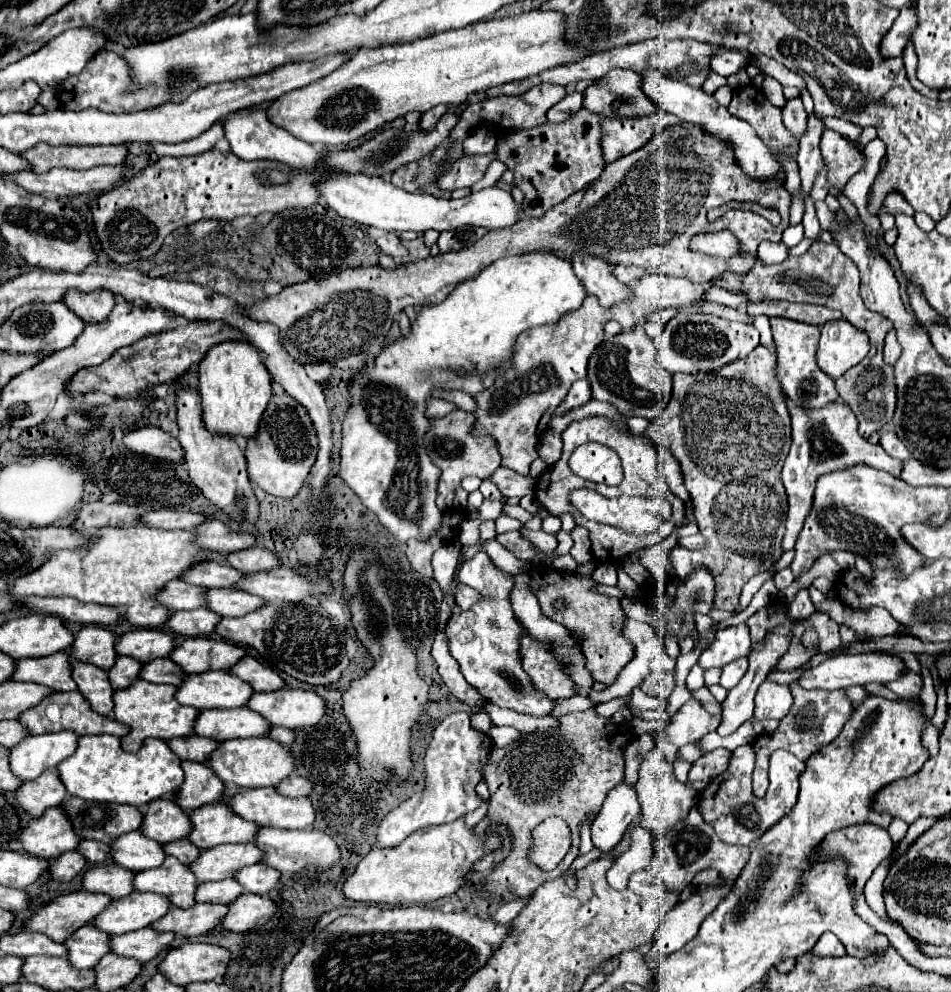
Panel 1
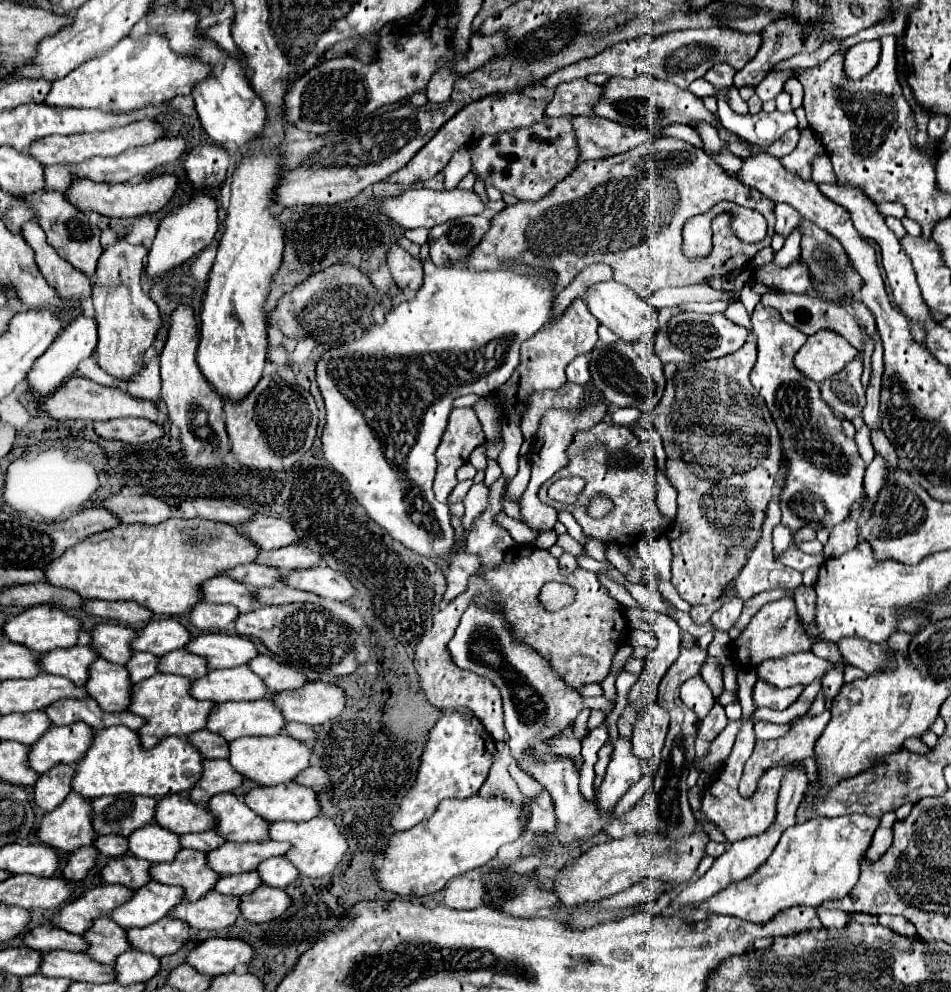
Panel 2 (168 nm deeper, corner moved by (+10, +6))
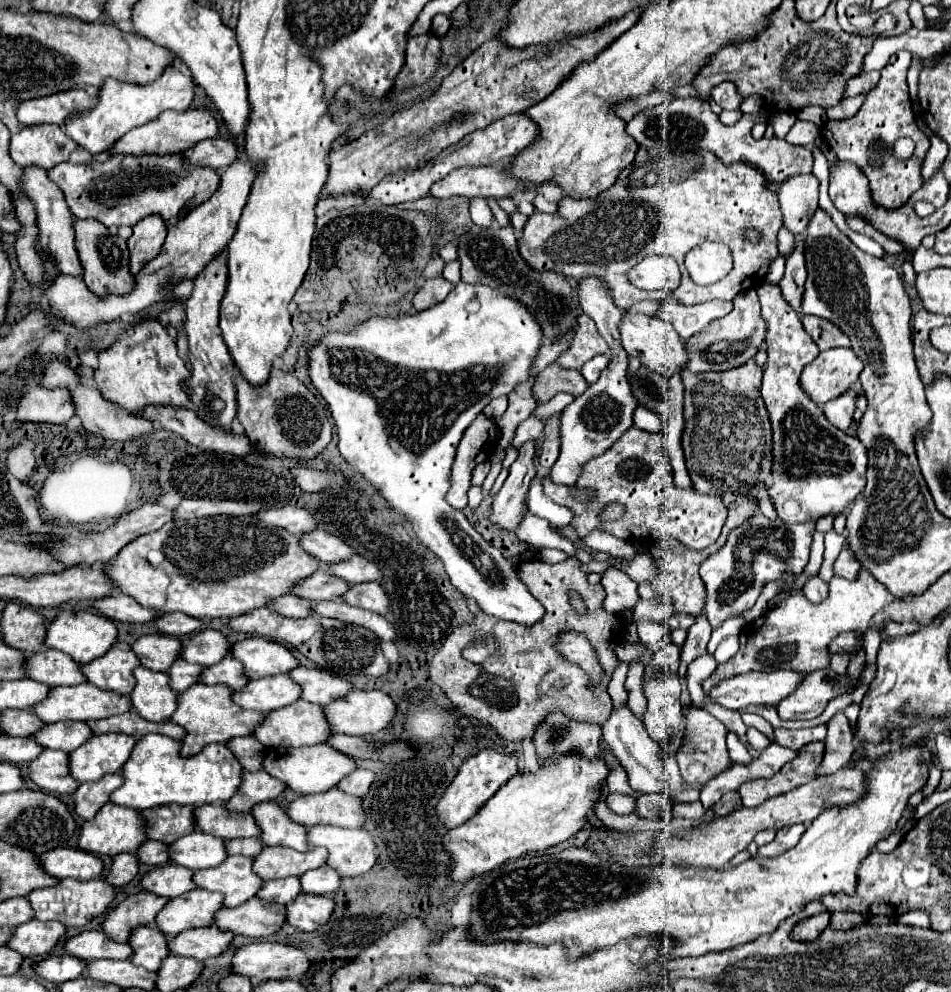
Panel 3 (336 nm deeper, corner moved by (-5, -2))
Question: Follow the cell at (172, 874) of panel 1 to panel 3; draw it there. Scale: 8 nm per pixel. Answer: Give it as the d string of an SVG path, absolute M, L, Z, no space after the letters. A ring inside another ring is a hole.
M229 856L221 866L195 872L197 888L223 892L225 906L241 906L249 898L257 896L263 880L253 872L253 858Z

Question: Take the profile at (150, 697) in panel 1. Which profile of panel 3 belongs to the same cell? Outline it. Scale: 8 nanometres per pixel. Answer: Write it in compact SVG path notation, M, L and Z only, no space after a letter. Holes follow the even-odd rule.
M197 684L195 688L189 688L187 692L179 694L177 698L179 706L171 716L171 722L179 722L187 730L187 736L183 738L181 756L195 756L207 744L213 744L213 742L229 742L231 738L237 738L237 736L251 736L255 728L265 720L263 712L243 710L233 702L231 696L233 696L233 690L225 684L219 684L219 686Z

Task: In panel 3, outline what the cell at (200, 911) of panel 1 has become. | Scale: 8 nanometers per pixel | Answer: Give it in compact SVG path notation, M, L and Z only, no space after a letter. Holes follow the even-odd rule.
M255 898L255 900L247 900L247 904L219 910L219 916L215 918L215 926L241 936L261 938L279 932L281 926L285 924L285 916L287 916L285 906Z

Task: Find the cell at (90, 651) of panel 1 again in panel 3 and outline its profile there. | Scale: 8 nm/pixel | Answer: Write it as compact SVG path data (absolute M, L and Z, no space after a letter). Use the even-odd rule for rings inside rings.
M149 634L133 644L133 652L139 656L141 666L155 672L167 672L181 654L181 640L165 634Z

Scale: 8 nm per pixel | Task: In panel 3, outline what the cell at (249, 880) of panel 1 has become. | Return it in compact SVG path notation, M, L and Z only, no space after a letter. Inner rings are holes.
M331 866L305 872L299 880L303 880L303 892L307 894L333 894L341 884L341 876Z

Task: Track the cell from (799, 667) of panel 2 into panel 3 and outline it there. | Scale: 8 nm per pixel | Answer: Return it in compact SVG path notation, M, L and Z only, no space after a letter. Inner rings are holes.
M745 672L721 680L707 694L715 704L727 710L743 710L749 704L777 704L803 680L797 672Z

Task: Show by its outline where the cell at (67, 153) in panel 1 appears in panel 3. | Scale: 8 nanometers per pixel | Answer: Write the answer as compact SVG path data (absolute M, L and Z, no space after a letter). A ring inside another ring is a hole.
M189 108L185 112L163 112L159 120L145 124L143 128L135 128L115 144L115 148L109 154L147 154L147 152L183 152L187 148L193 148L201 140L217 138L219 136L219 122L213 118L213 114L205 108Z

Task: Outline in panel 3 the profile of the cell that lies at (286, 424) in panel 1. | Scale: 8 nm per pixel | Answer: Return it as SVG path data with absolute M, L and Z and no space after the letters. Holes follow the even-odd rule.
M273 368L267 382L261 386L249 384L241 374L235 376L235 388L237 388L237 420L245 428L245 436L253 442L253 448L263 454L285 454L289 458L297 460L309 460L317 456L329 442L331 442L331 424L329 424L329 408L327 402L321 400L319 394L313 394L301 380L297 380L291 372L283 372Z

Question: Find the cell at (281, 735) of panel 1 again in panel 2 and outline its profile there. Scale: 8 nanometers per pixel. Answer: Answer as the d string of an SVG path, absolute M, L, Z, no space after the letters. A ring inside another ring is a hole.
M288 722L284 726L284 734L300 740L300 742L306 742L306 740L314 740L314 730L310 726L304 726L304 724L296 724L296 722Z

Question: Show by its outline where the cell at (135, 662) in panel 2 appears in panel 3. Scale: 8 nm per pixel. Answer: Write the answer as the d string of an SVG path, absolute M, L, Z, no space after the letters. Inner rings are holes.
M177 660L175 662L175 668L171 668L171 672L169 672L171 674L171 688L175 692L183 692L189 686L199 684L203 670L205 668L199 666L199 664L189 664L185 660Z

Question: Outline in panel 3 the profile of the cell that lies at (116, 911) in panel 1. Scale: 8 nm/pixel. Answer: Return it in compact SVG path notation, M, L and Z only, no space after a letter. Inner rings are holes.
M195 888L195 892L185 892L183 896L171 900L159 918L157 928L167 936L177 936L189 928L213 926L215 912L223 908L223 894Z

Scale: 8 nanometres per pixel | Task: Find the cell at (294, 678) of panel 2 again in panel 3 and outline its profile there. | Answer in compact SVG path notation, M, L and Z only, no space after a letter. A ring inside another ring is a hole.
M299 666L289 676L303 688L301 698L307 702L319 704L319 706L327 706L353 690L351 682L341 680L339 676L333 676L333 674L329 674L325 670L317 670L317 668Z

